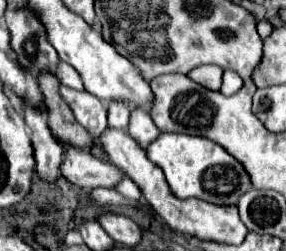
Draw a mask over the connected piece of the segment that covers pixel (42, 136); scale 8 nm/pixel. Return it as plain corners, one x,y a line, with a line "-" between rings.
27,105
25,109
25,123
31,129
31,143
35,149
37,159
37,173
45,183
55,183
59,177
59,163
63,155
63,147
59,139
51,133
47,125
47,117

